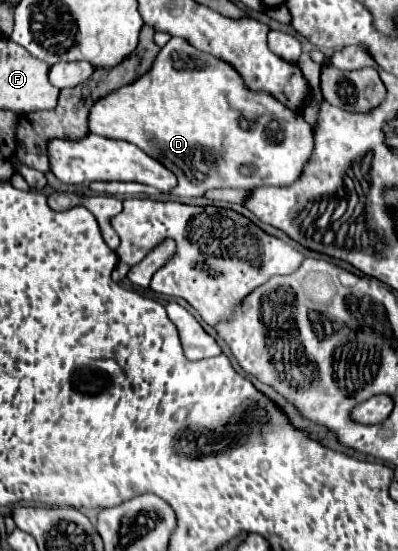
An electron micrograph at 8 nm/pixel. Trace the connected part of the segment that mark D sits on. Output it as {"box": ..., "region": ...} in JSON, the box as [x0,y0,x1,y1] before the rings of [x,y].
{"box":[89,38,319,196],"region":[[[171,38],[159,52],[155,66],[131,86],[123,86],[101,98],[91,108],[89,130],[93,134],[125,140],[159,162],[163,162],[179,180],[173,194],[177,196],[203,196],[213,188],[257,188],[257,186],[291,186],[303,174],[303,166],[311,160],[313,138],[307,123],[313,128],[319,114],[319,104],[309,106],[301,114],[291,114],[281,102],[267,94],[251,94],[239,74],[201,50],[195,50],[181,38]]]}

